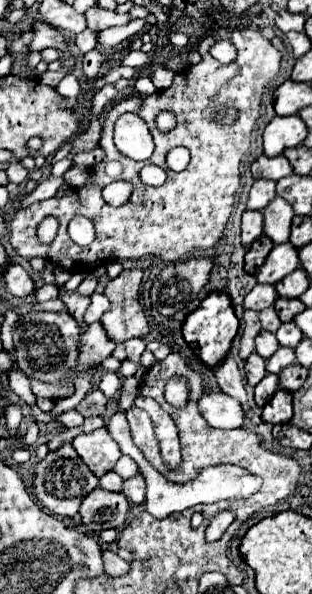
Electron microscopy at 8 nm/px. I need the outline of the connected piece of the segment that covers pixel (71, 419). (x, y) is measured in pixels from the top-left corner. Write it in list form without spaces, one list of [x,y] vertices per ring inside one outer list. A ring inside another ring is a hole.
[[[67,411],[61,417],[57,417],[57,421],[61,421],[65,427],[81,427],[83,425],[83,415],[75,413],[75,411]]]

